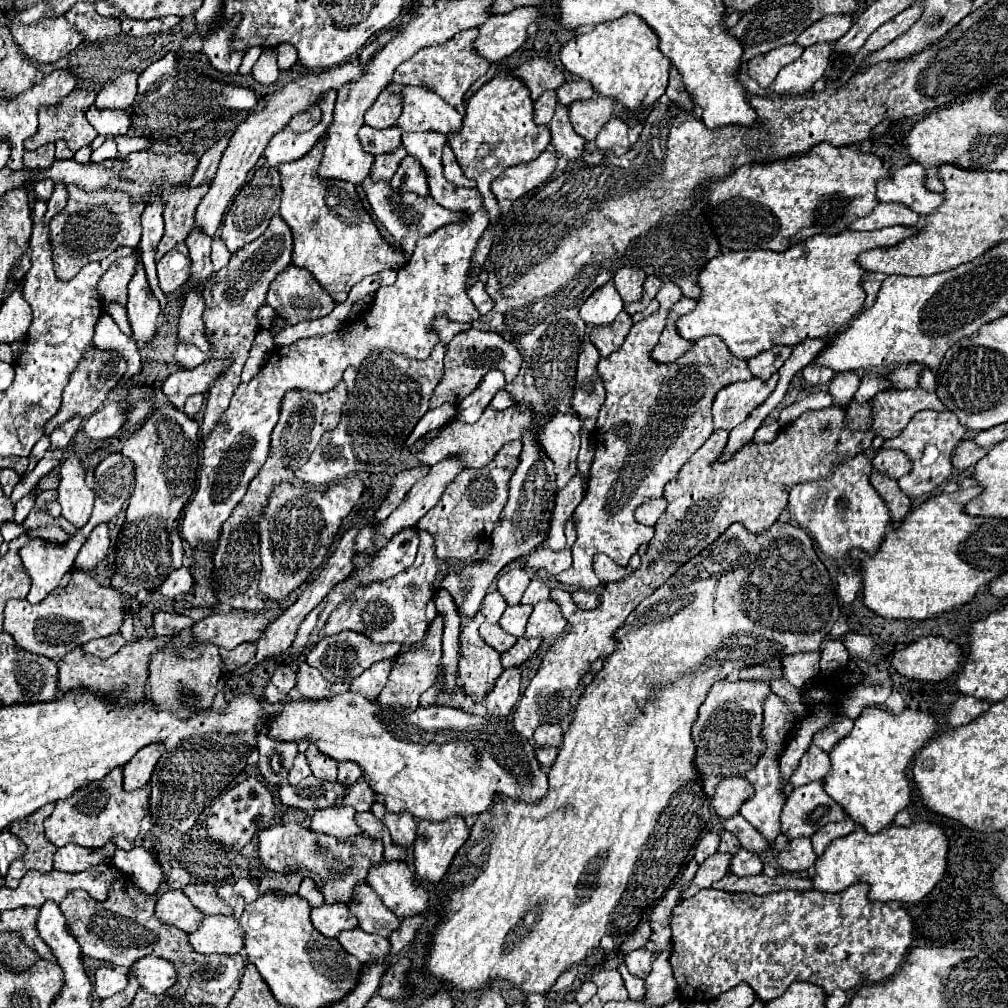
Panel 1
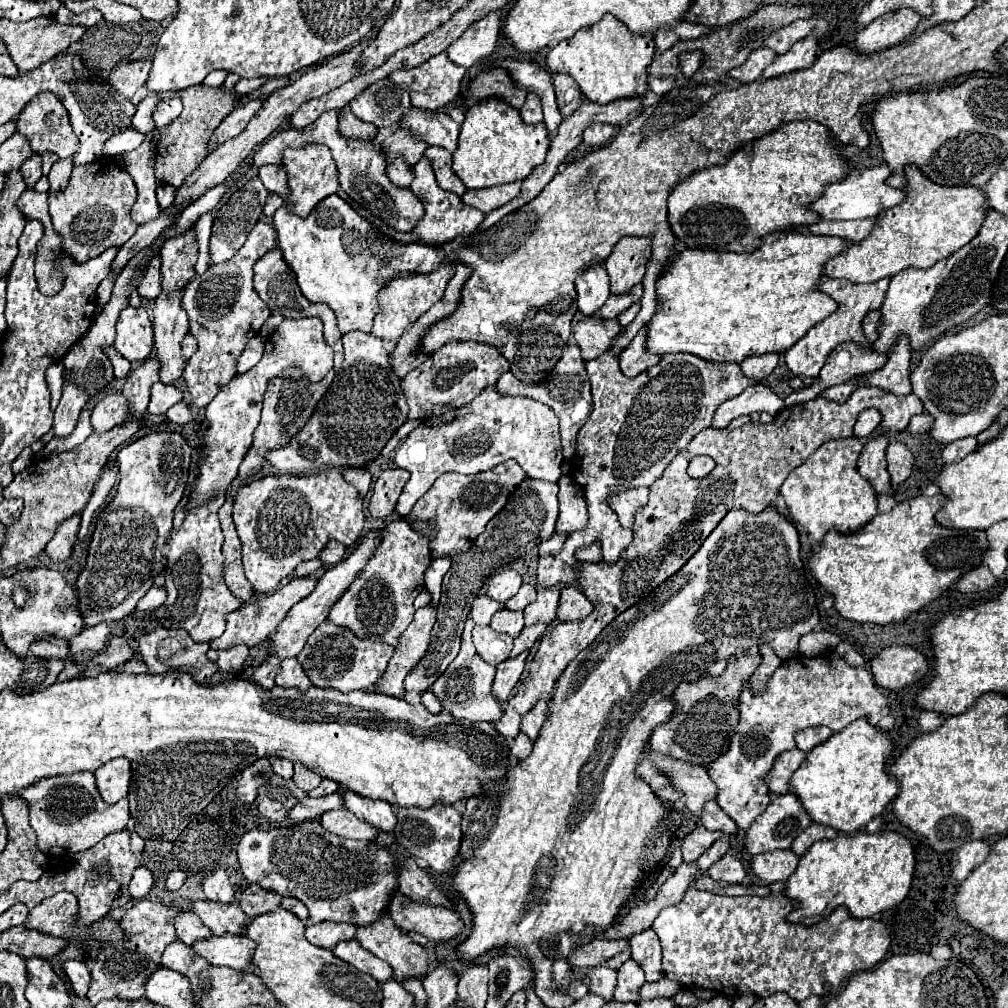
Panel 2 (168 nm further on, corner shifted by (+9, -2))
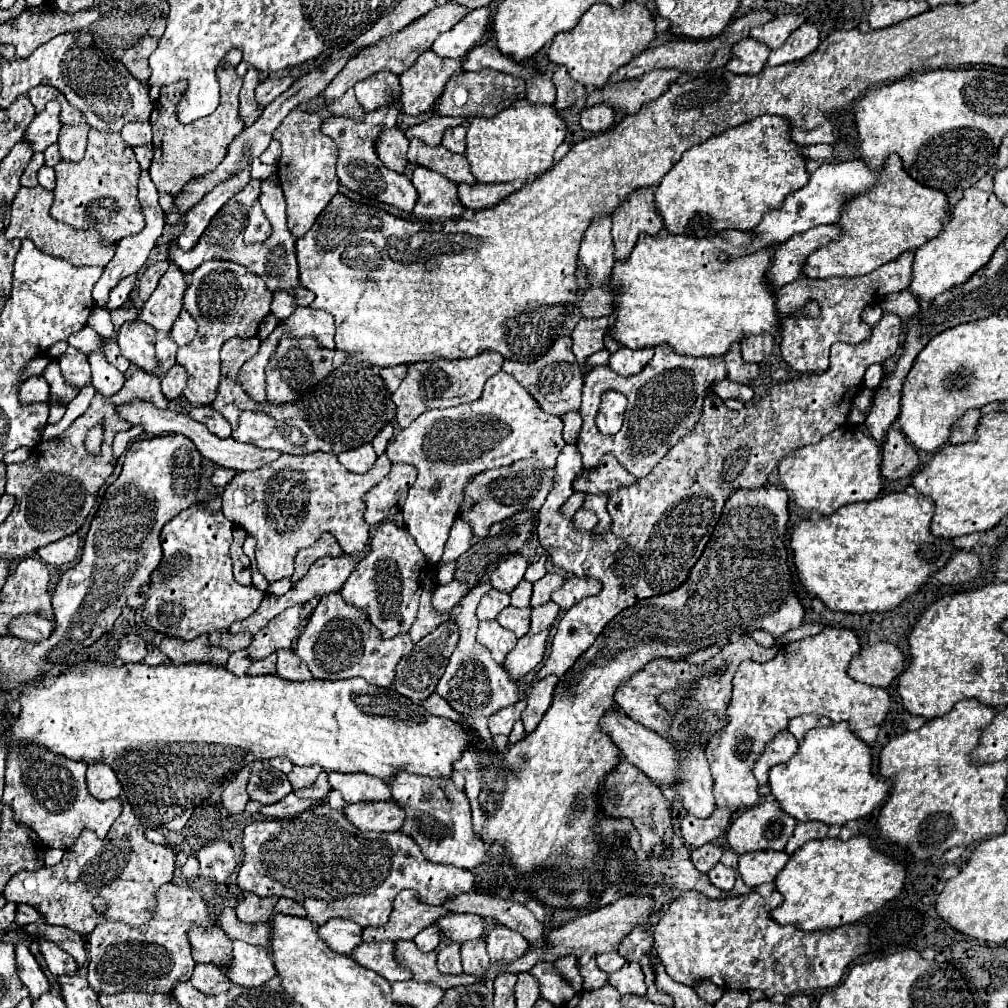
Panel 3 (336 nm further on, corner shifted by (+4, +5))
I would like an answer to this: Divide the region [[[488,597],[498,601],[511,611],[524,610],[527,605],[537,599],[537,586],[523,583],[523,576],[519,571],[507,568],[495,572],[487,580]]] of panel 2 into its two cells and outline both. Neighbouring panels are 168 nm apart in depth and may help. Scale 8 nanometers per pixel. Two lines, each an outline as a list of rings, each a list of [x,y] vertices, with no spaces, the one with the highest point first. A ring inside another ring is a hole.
[[[507,568],[495,572],[493,576],[487,580],[488,597],[498,601],[501,605],[505,605],[508,599],[514,597],[518,593],[523,584],[523,576],[519,571]]]
[[[524,582],[518,593],[515,593],[514,597],[508,599],[508,602],[503,606],[511,611],[524,610],[527,605],[534,603],[534,600],[537,599],[537,588],[535,585]]]

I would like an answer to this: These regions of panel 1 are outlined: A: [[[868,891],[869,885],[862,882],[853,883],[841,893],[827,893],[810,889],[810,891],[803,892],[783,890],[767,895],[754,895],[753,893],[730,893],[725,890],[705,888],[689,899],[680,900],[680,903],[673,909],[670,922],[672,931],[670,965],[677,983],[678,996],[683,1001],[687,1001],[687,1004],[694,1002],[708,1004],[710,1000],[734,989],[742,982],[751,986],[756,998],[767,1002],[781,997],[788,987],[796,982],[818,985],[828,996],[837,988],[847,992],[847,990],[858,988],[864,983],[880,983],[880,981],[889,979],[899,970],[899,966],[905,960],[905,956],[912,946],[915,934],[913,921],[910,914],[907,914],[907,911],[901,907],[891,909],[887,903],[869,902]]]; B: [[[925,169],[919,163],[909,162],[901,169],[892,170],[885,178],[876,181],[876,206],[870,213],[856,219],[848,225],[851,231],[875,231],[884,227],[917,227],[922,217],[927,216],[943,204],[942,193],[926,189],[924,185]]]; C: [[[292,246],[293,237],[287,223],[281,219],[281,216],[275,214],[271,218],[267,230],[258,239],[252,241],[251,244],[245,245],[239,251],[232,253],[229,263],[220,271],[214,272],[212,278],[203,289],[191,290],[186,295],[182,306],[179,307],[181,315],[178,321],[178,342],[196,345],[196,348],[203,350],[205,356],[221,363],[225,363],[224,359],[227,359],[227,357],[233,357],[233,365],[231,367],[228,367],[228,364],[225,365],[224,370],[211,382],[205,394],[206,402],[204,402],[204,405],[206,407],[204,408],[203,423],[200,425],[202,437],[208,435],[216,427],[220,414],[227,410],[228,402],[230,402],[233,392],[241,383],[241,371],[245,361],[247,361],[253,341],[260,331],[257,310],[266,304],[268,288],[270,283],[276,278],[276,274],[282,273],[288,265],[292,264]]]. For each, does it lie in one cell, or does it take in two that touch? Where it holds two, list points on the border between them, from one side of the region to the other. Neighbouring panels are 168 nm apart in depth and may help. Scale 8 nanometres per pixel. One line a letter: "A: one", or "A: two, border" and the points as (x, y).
A: one
B: two, border (877, 203), (904, 204), (921, 217)
C: two, border (202, 289), (203, 309), (201, 315), (204, 325), (203, 332), (210, 345), (210, 357)

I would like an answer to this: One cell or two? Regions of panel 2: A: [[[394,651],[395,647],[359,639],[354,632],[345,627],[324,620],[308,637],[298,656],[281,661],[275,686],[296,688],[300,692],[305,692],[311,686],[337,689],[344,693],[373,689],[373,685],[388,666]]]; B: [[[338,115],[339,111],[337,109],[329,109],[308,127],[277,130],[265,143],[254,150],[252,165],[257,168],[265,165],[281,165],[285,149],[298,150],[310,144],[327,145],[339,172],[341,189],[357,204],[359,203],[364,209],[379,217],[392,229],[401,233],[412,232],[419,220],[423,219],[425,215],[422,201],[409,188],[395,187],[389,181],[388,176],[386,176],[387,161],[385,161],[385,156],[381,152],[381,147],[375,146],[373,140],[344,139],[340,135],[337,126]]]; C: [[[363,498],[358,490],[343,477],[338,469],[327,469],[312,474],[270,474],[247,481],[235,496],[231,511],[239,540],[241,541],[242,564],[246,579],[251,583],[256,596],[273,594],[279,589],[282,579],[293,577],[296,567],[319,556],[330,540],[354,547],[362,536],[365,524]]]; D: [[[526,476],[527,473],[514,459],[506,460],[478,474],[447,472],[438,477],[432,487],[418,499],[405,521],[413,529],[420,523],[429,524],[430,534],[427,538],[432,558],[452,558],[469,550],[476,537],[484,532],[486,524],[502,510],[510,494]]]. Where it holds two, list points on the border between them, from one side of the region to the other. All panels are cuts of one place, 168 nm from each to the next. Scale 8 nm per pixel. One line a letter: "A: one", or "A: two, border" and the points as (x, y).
A: two, border (296, 657), (297, 662), (312, 685)
B: one
C: one
D: one

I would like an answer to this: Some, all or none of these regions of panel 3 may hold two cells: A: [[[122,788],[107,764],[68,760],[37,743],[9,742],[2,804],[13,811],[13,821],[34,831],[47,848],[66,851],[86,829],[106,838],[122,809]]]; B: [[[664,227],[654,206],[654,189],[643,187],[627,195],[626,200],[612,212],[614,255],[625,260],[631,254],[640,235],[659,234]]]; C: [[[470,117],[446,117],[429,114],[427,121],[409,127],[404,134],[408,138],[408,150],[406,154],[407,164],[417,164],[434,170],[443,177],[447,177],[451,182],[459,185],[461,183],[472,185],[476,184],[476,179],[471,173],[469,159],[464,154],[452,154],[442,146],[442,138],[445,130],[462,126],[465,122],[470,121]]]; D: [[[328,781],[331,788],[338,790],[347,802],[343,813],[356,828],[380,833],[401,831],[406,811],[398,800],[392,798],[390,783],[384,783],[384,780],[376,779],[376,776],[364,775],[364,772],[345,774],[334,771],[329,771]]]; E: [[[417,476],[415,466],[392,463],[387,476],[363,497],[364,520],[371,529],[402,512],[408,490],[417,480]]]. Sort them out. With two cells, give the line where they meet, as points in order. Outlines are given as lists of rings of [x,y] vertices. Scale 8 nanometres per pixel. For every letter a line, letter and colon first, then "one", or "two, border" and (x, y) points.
A: two, border (89, 764), (85, 771), (86, 789), (98, 799), (119, 798)
B: one
C: two, border (408, 139), (415, 137), (430, 145), (441, 145)
D: two, border (391, 796), (389, 799), (347, 803)
E: one

